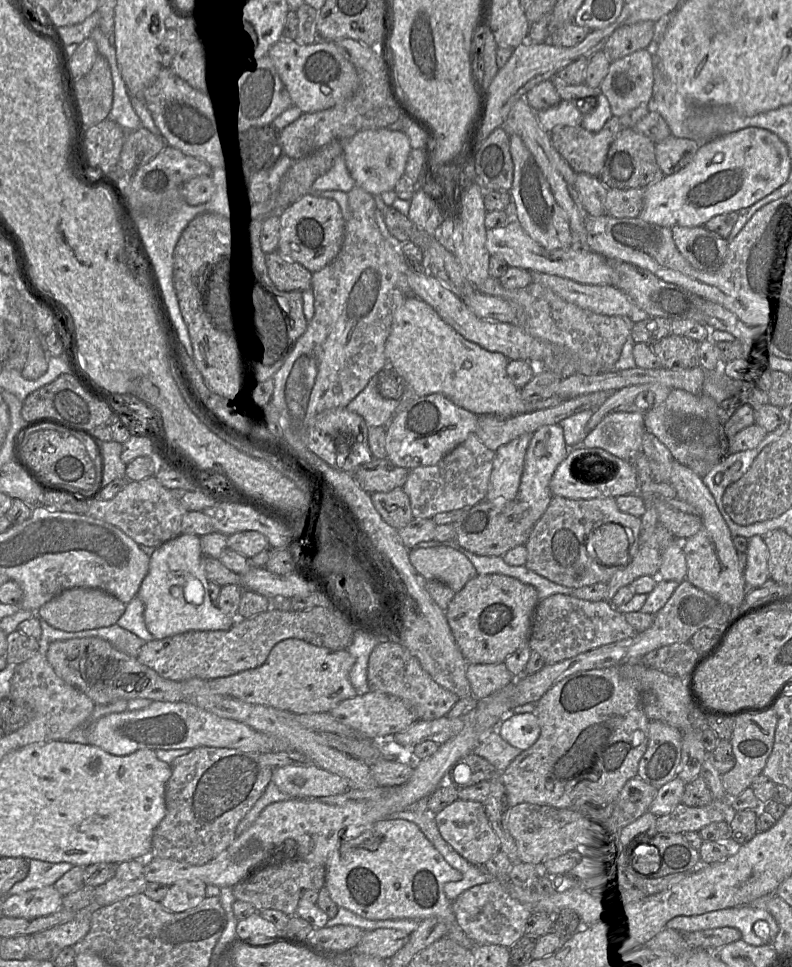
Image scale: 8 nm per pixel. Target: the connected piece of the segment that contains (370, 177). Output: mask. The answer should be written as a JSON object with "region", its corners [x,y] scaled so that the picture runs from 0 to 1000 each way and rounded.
{"region":[[[489,132],[453,135],[438,148],[431,149],[437,173],[448,187],[448,192],[471,203],[497,196],[510,181],[515,160],[520,154],[516,143],[509,135]]]}

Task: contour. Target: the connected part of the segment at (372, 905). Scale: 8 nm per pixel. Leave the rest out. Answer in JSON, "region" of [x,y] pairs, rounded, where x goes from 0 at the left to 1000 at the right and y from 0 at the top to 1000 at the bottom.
{"region":[[[482,847],[475,849],[466,854],[441,854],[433,861],[433,867],[427,877],[417,884],[412,893],[412,912],[410,916],[415,922],[419,931],[427,938],[437,939],[446,944],[457,947],[466,951],[491,951],[491,950],[523,950],[533,952],[543,948],[554,948],[561,950],[566,958],[566,966],[561,969],[567,969],[586,980],[595,981],[598,979],[597,974],[588,968],[582,959],[576,952],[574,944],[572,942],[572,934],[568,932],[562,922],[561,916],[566,912],[576,912],[583,909],[583,903],[569,897],[548,876],[548,874],[538,867],[530,856],[519,849],[513,847]]]}

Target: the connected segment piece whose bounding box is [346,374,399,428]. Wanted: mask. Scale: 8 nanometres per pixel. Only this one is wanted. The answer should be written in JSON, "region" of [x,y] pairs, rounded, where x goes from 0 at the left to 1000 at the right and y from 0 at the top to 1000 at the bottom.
{"region":[[[476,387],[471,389],[462,400],[443,414],[437,423],[456,430],[465,443],[486,442],[504,418],[504,413],[482,411],[476,403]]]}

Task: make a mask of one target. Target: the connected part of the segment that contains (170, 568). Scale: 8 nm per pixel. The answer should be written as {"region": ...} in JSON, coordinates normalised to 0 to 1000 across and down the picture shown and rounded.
{"region":[[[226,552],[197,566],[189,574],[187,593],[174,618],[182,625],[182,643],[194,661],[202,662],[239,653],[287,651],[298,639],[282,634],[264,616],[263,599],[256,587],[253,554]]]}

